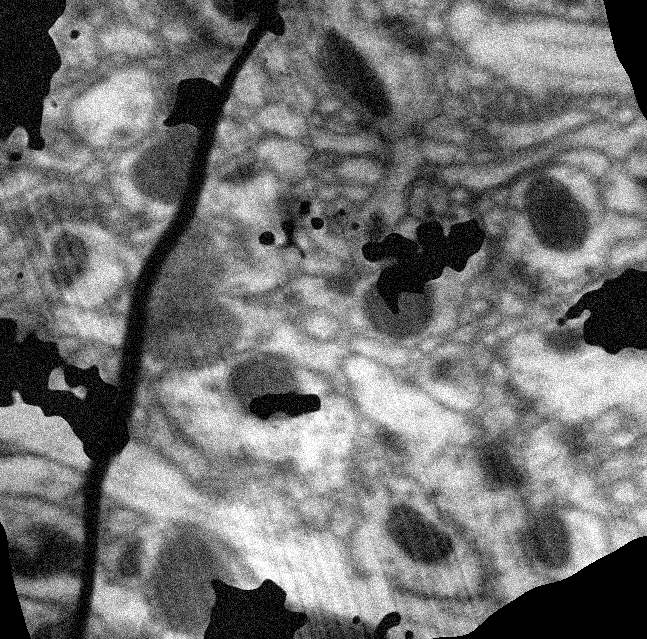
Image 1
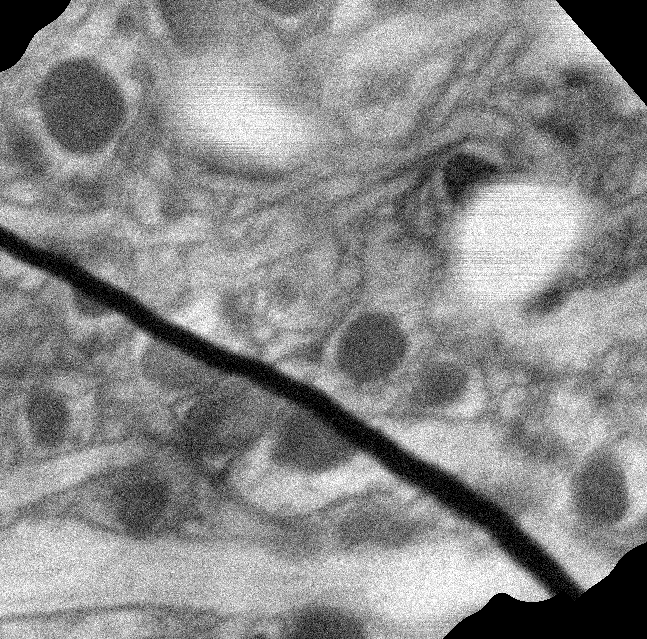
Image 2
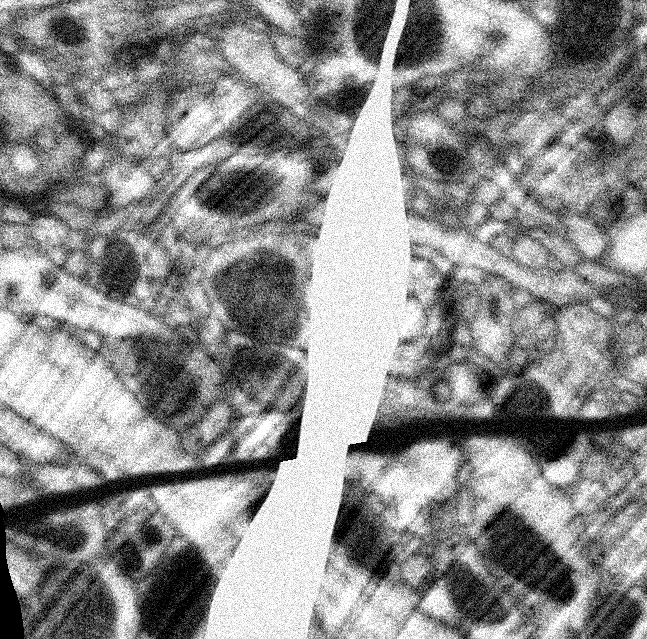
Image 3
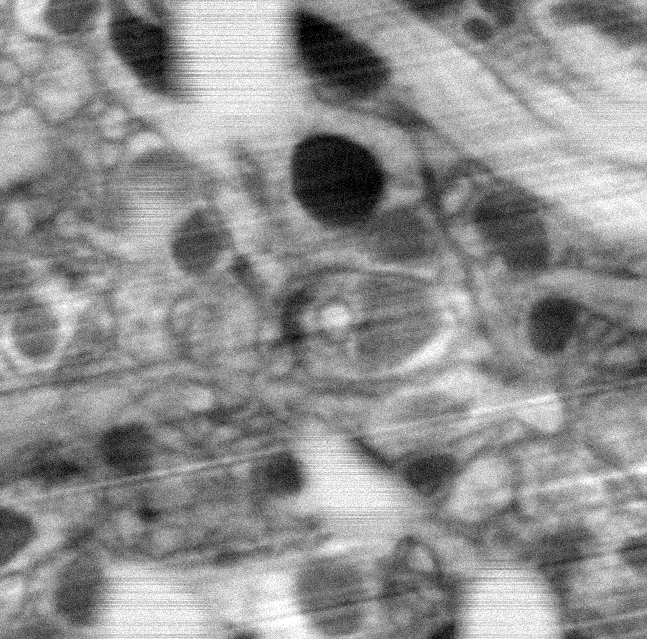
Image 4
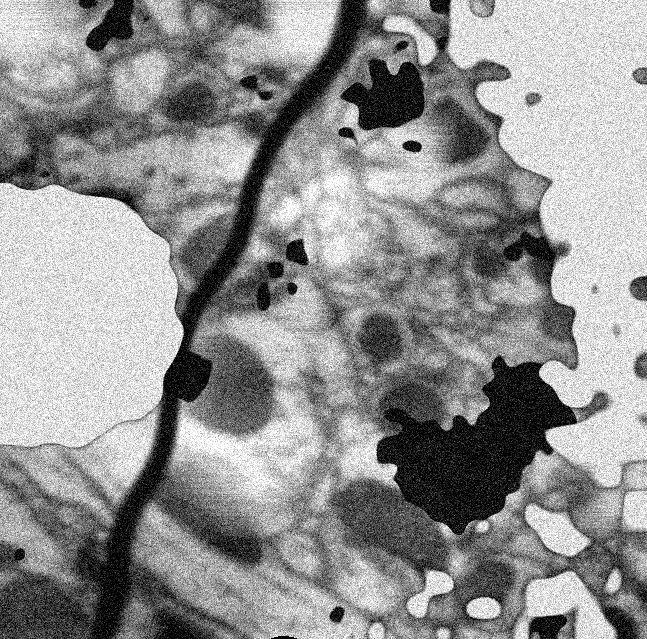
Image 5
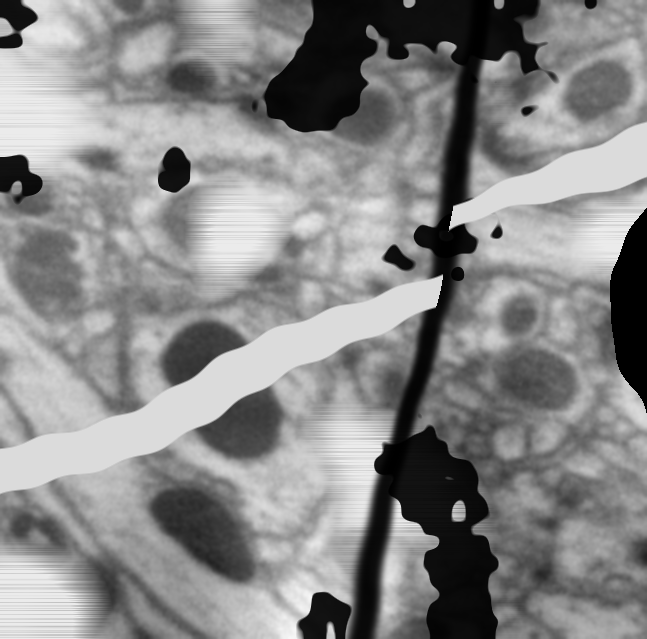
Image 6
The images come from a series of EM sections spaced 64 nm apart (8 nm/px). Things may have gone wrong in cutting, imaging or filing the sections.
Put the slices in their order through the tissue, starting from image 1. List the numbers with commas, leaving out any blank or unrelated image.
1, 2, 3, 4, 5, 6

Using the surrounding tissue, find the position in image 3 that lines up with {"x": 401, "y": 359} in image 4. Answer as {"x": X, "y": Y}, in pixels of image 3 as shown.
{"x": 252, "y": 251}

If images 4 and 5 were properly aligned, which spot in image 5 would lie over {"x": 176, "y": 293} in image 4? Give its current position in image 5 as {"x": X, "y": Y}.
{"x": 398, "y": 291}

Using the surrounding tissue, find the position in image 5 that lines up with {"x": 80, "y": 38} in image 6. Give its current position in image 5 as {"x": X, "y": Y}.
{"x": 74, "y": 79}

